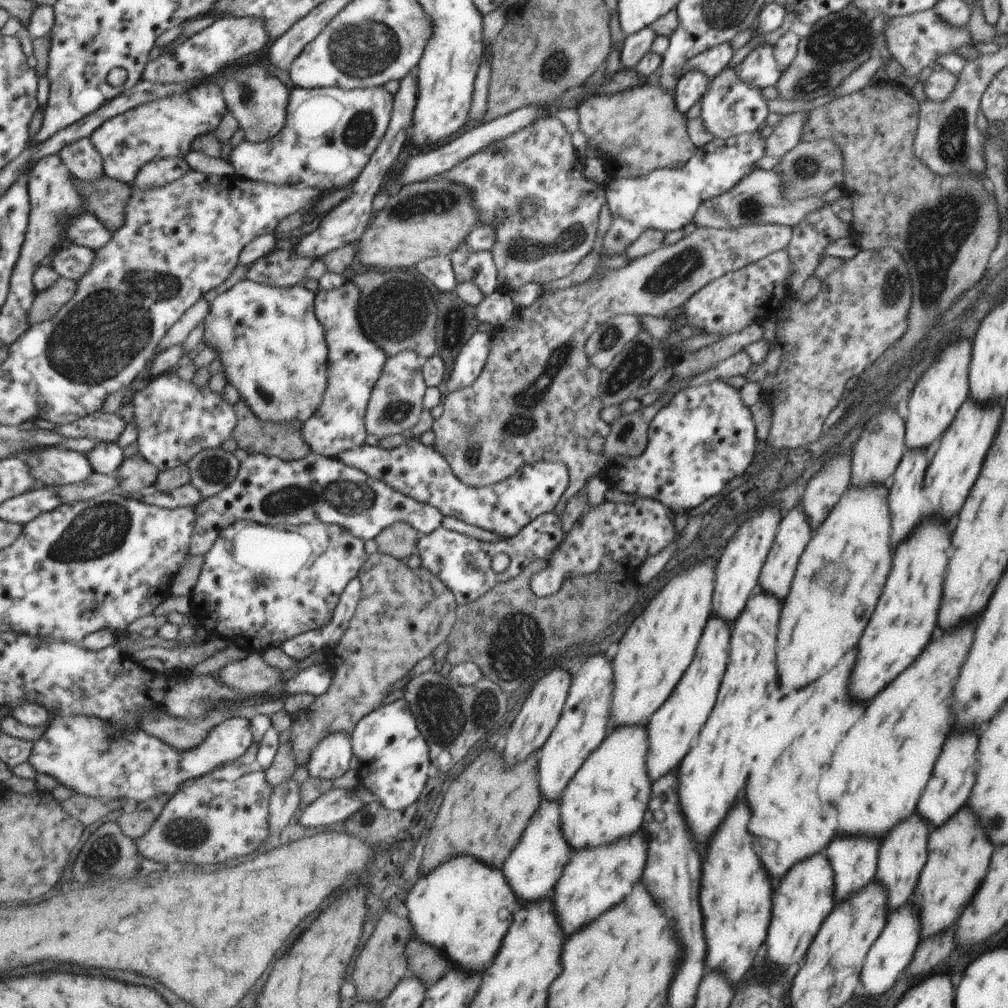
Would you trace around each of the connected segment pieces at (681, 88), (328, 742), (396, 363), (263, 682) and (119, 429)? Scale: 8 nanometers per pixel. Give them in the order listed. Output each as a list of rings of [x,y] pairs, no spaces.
[[[688,71],[680,80],[675,88],[675,107],[678,112],[686,116],[686,112],[702,98],[710,79],[706,74],[698,71]]]
[[[338,731],[328,735],[319,747],[314,749],[307,768],[313,777],[334,780],[350,770],[354,754],[352,734]]]
[[[402,351],[387,359],[367,404],[367,434],[374,434],[380,439],[390,435],[402,435],[404,430],[416,426],[422,412],[422,396],[426,392],[420,359],[414,351]]]
[[[256,652],[246,659],[226,665],[212,675],[218,676],[225,685],[238,689],[240,693],[262,695],[282,682],[281,671],[270,666],[264,656]]]
[[[98,410],[86,418],[80,418],[72,424],[63,424],[53,431],[60,432],[67,439],[92,438],[100,442],[117,442],[128,428],[128,422],[116,413],[106,413]]]

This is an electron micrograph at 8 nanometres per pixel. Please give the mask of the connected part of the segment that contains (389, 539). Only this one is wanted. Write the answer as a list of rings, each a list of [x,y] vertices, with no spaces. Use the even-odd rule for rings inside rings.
[[[398,522],[379,532],[376,542],[380,552],[397,556],[400,560],[408,560],[419,551],[419,540],[424,535],[420,529]]]

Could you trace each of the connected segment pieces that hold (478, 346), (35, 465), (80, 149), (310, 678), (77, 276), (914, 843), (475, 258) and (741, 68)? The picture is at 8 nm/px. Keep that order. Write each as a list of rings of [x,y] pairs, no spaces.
[[[476,331],[472,338],[463,346],[455,358],[452,373],[448,376],[446,388],[454,392],[472,384],[489,356],[489,348],[493,344],[493,333],[483,334]]]
[[[45,447],[34,453],[28,464],[33,468],[35,477],[40,484],[50,486],[66,486],[88,480],[96,470],[87,454],[67,449],[66,447]]]
[[[92,137],[80,139],[63,148],[59,155],[78,179],[95,181],[106,175],[102,153],[94,144]]]
[[[326,662],[304,669],[285,682],[287,693],[289,696],[304,693],[325,695],[331,689],[334,680],[328,670],[330,667]]]
[[[72,243],[59,251],[51,263],[61,276],[81,281],[92,268],[96,255],[93,248]]]
[[[916,814],[912,816],[912,820],[904,820],[900,828],[892,828],[892,836],[884,838],[884,852],[880,852],[880,876],[876,876],[876,880],[888,888],[888,904],[892,910],[902,906],[918,884],[920,870],[926,864],[928,830],[928,824]]]
[[[462,245],[451,252],[449,257],[453,271],[457,272],[458,282],[472,281],[487,295],[501,290],[491,251],[471,251]]]
[[[762,41],[736,67],[737,75],[748,86],[763,89],[774,87],[781,75],[781,67],[773,55],[773,46]]]

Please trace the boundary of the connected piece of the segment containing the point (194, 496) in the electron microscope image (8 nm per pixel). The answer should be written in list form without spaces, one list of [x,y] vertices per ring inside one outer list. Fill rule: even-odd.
[[[192,482],[169,493],[163,493],[159,490],[156,492],[148,491],[142,498],[150,504],[171,509],[180,507],[196,508],[205,499],[203,492]]]

